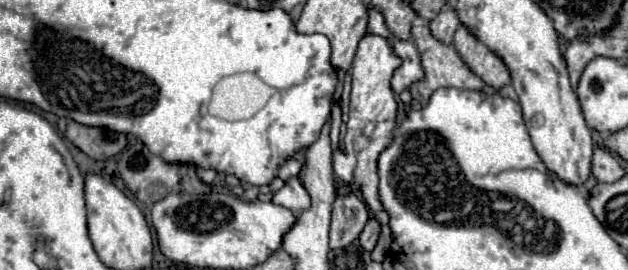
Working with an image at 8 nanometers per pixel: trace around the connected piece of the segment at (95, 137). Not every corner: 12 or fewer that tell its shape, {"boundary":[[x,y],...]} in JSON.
{"boundary":[[68,122],[66,138],[94,160],[124,150],[126,136]]}

